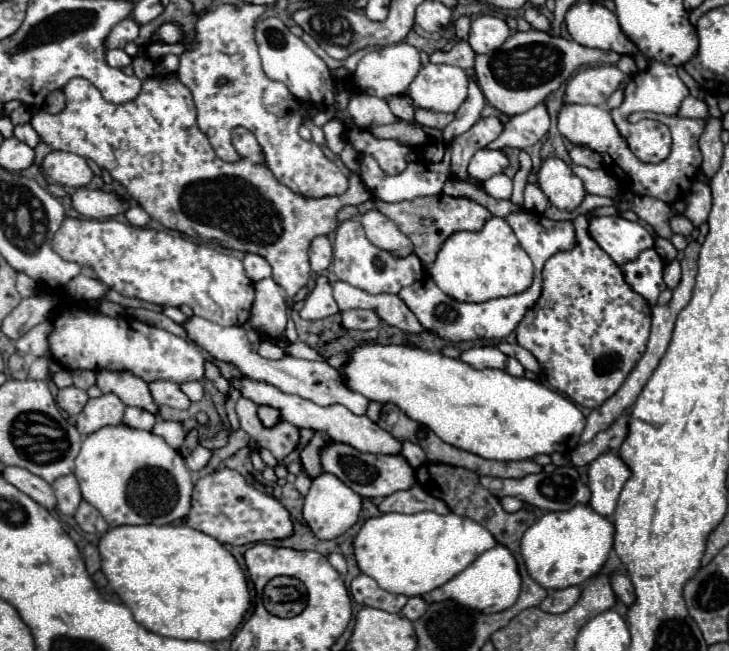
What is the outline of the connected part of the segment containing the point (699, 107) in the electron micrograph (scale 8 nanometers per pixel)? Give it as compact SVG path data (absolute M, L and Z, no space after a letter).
M688 96L688 98L682 100L678 116L684 116L684 118L702 118L702 120L706 120L706 118L708 118L708 104L702 102L702 100L696 100L694 96Z

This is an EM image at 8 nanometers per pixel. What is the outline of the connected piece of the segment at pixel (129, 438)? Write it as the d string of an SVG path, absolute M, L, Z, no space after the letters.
M104 426L84 438L76 458L76 480L82 498L90 502L110 526L172 524L190 512L192 478L182 456L160 436L128 426Z

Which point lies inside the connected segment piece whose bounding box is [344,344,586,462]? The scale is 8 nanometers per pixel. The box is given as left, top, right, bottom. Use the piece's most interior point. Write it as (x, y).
(487, 412)

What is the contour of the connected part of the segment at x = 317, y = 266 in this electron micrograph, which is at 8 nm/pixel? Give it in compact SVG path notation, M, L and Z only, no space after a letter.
M318 236L310 244L310 268L320 274L332 264L332 244L326 236Z

